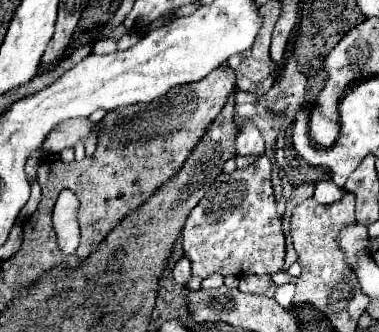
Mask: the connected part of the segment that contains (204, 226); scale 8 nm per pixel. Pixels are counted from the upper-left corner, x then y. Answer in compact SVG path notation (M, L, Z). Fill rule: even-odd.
M262 155L256 163L236 169L232 173L220 173L218 179L210 185L202 201L190 211L186 225L182 229L182 245L184 245L184 255L192 263L192 275L196 277L208 277L212 273L220 275L246 275L246 273L256 273L256 275L272 275L276 271L282 271L284 265L284 233L282 233L282 219L278 217L276 211L276 199L270 183L270 171L272 163L266 155Z

